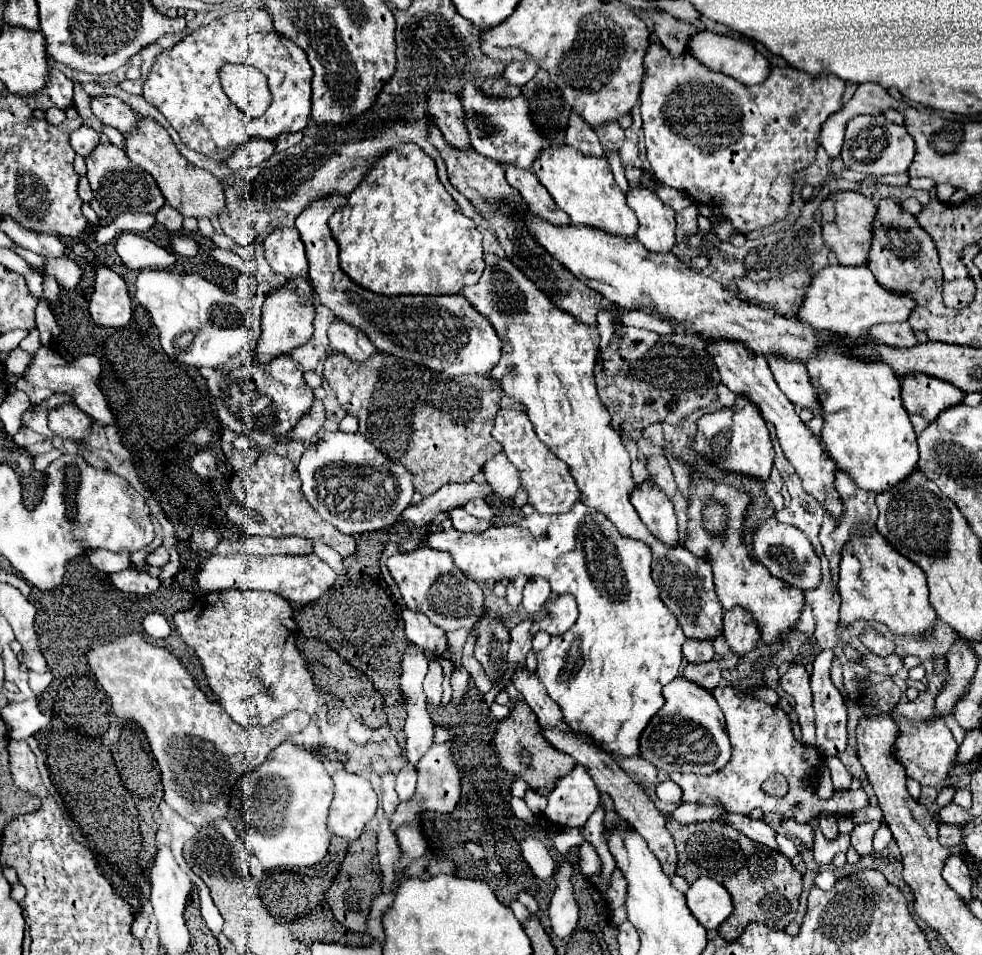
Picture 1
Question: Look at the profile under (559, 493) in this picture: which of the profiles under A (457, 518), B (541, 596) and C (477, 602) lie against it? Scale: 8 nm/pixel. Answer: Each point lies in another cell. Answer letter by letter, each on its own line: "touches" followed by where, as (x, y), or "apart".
A: apart
B: apart
C: apart

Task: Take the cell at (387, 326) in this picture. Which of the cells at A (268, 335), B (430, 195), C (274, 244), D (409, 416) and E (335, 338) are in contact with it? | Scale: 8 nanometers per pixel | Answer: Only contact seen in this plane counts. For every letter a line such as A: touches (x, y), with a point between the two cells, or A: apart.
A: touches (311, 288)
B: touches (361, 285)
C: touches (304, 249)
D: touches (429, 367)
E: touches (360, 331)

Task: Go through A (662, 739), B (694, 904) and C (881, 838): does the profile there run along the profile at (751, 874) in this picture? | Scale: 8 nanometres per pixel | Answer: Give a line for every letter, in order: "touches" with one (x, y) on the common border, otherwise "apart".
A: apart
B: touches (726, 891)
C: apart

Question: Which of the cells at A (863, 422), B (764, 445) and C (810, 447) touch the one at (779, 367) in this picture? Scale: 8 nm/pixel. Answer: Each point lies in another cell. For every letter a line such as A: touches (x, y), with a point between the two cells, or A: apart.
A: touches (814, 385)
B: apart
C: touches (777, 383)

